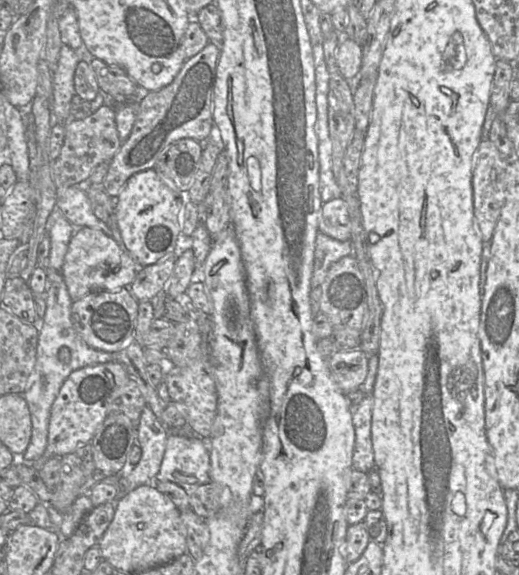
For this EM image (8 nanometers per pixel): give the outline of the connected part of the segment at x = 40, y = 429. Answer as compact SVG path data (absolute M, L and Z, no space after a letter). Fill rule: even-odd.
M54 208L46 221L45 230L50 237L50 253L48 266L45 268L45 291L41 294L46 303L46 310L44 317L38 322L36 363L28 378L25 390L21 394L28 405L32 423L30 443L22 455L24 461L36 460L44 453L47 445L51 407L67 377L73 371L86 366L116 361L116 353L100 351L88 346L72 325L71 305L73 301L63 279L62 266L70 239L81 228L83 226L71 224L57 208ZM61 347L69 349L70 359L67 363L58 359Z

